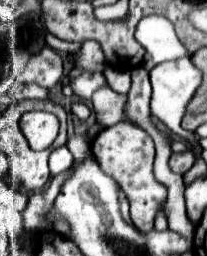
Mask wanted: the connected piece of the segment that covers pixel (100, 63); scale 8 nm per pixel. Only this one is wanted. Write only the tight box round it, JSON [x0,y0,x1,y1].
[74,40,104,72]

